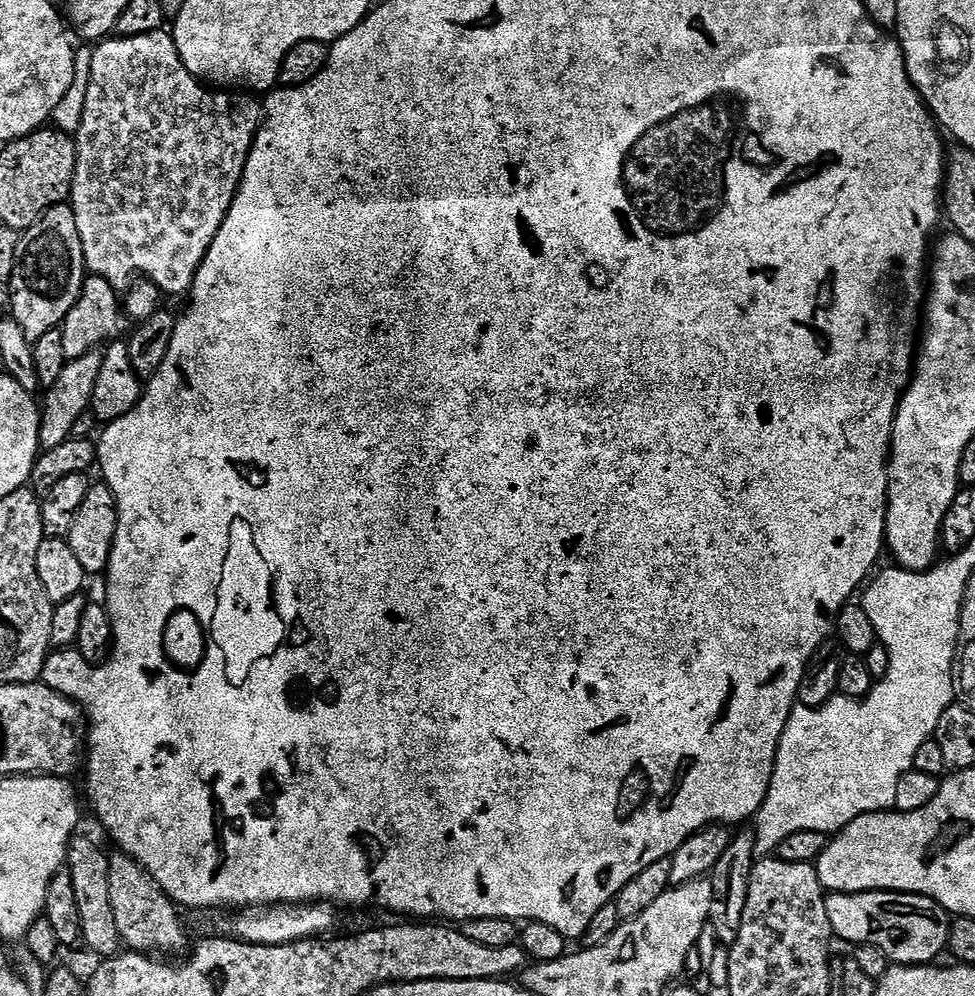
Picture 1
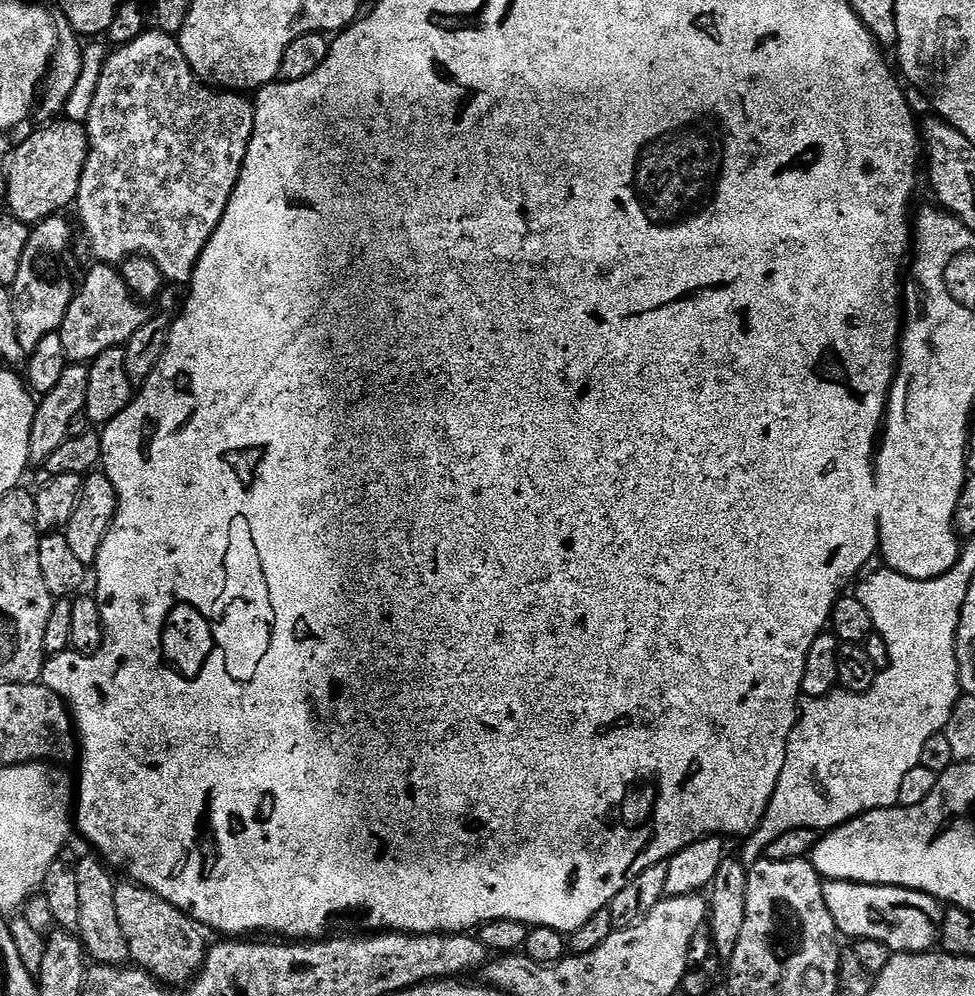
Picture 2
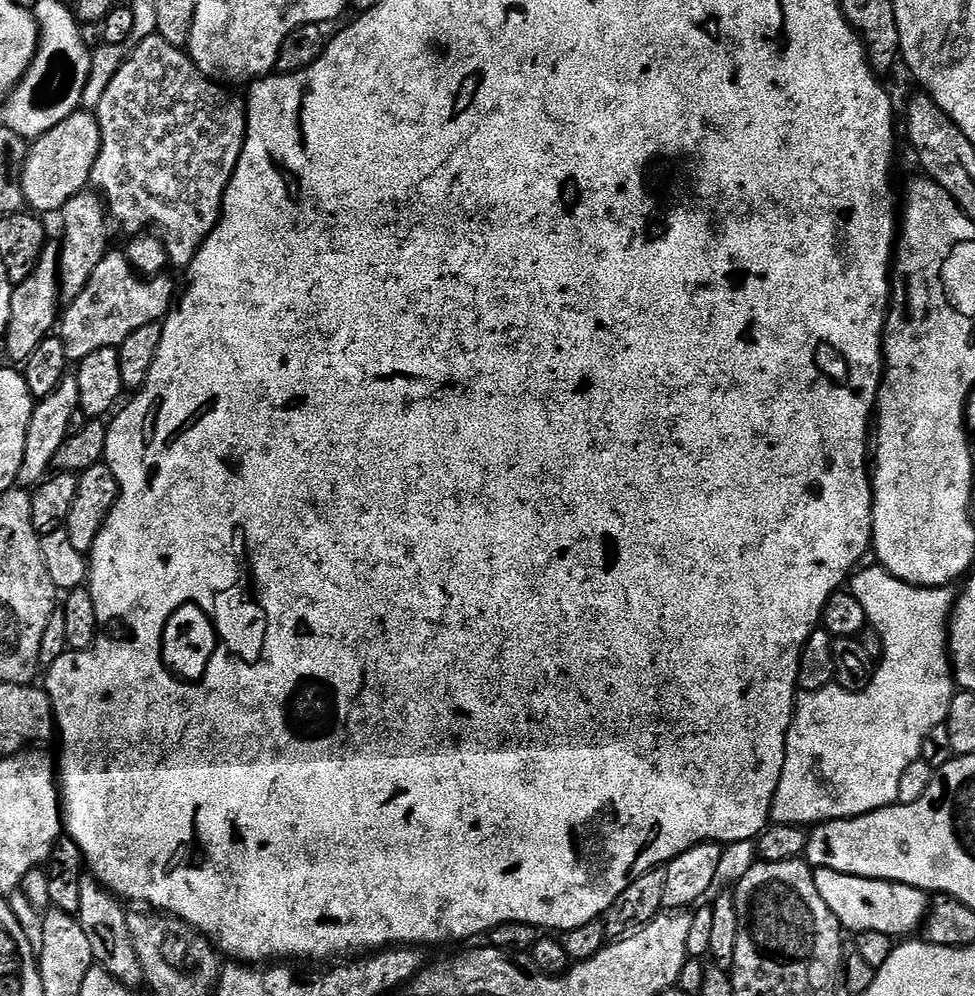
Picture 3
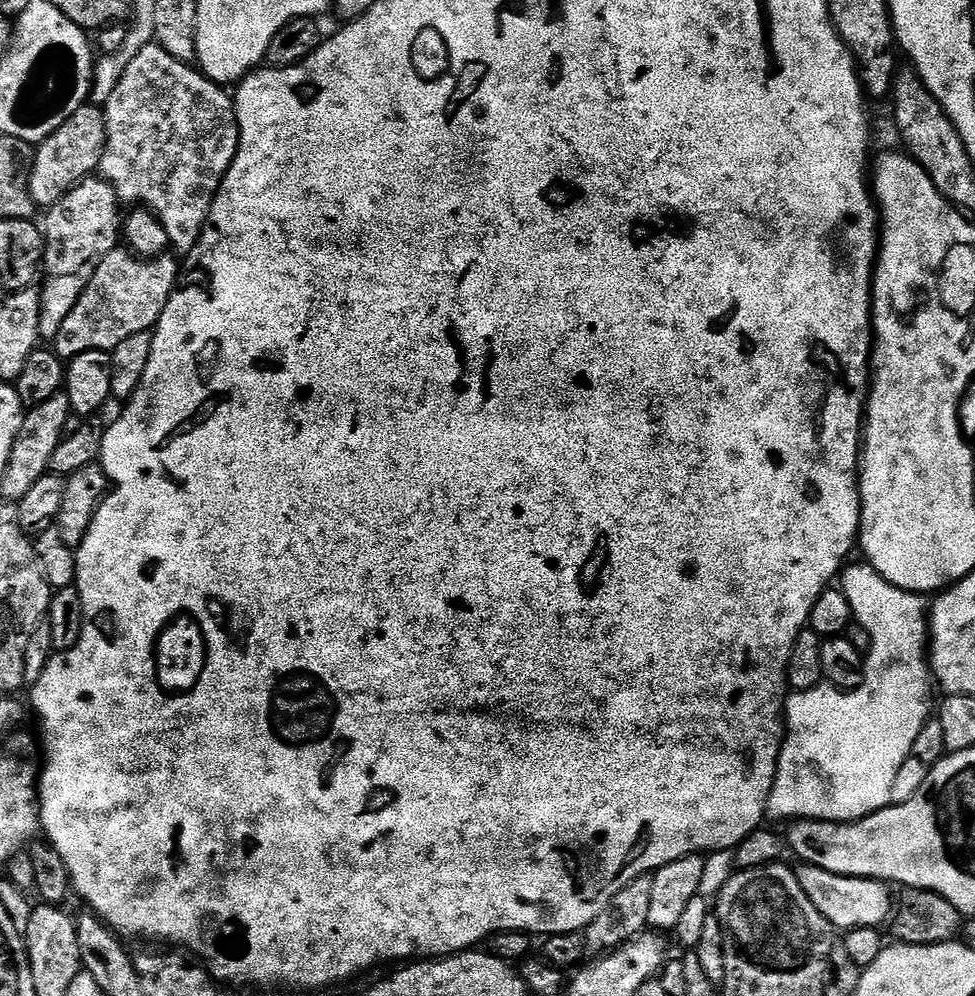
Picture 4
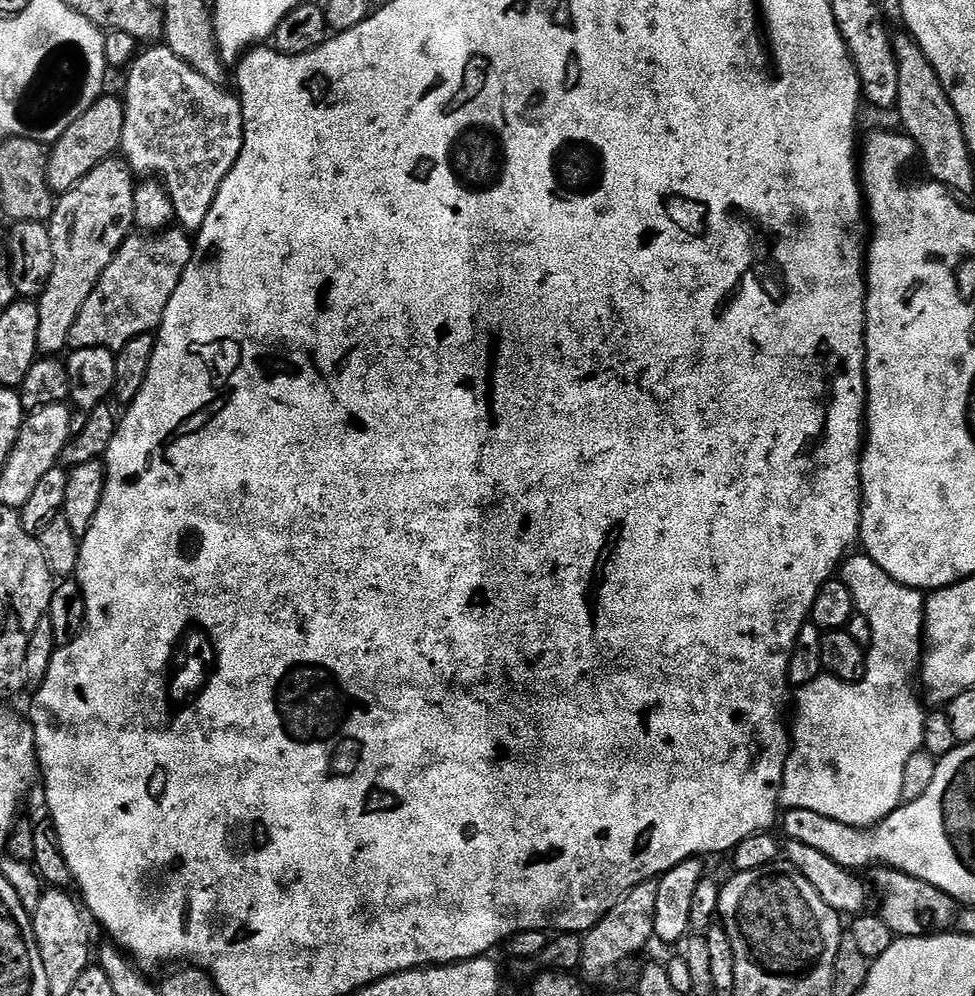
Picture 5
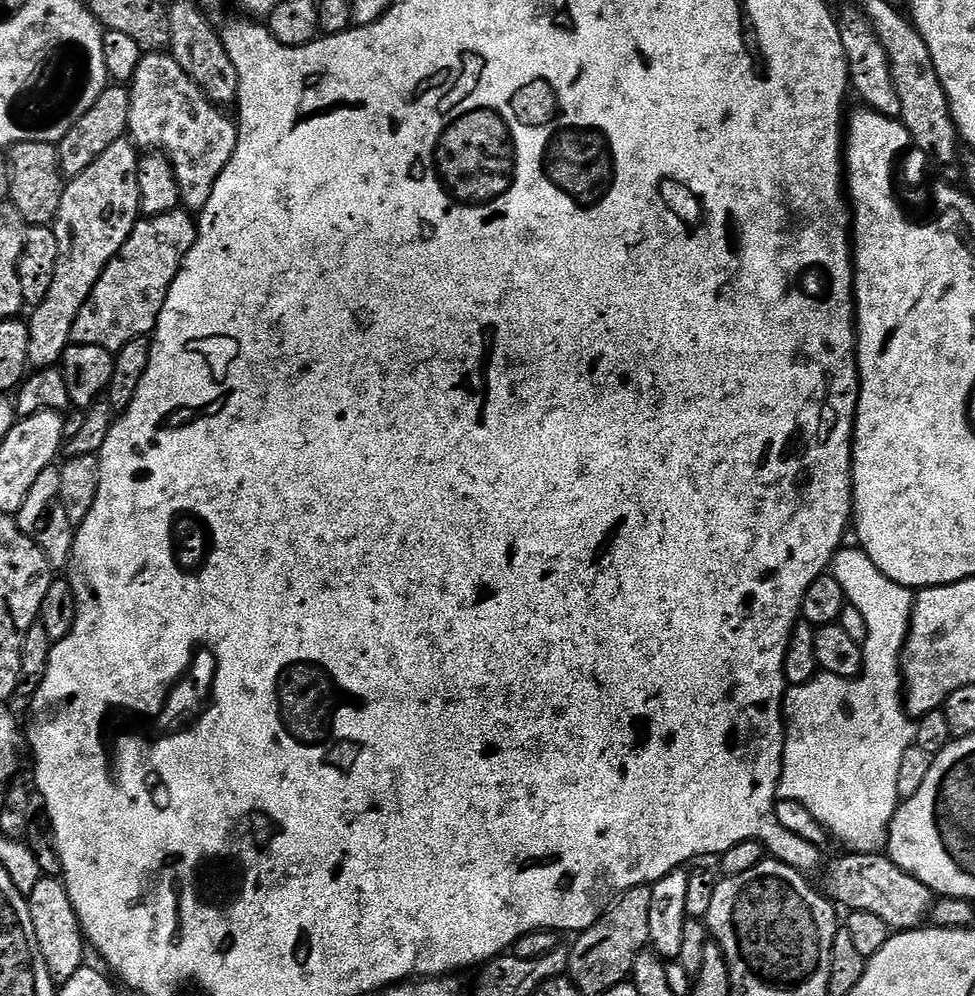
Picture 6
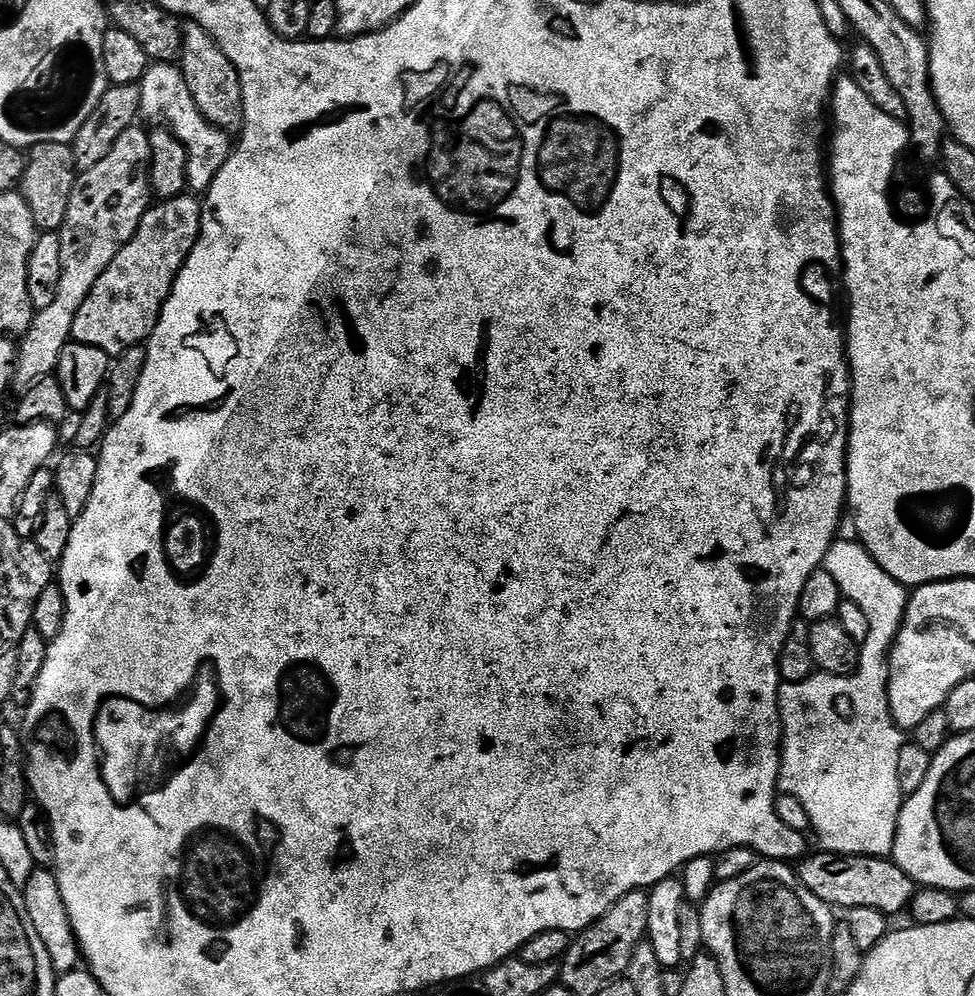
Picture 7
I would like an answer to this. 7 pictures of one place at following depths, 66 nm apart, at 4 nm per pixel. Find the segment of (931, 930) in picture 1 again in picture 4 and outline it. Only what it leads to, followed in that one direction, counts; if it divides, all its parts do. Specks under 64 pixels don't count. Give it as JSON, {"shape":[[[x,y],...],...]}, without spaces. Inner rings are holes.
{"shape":[[[804,866],[801,869],[798,875],[804,882],[804,889],[827,913],[837,929],[880,928],[891,916],[893,919],[892,892],[888,889],[891,887],[885,881],[874,880],[866,876],[839,876],[811,866]]]}

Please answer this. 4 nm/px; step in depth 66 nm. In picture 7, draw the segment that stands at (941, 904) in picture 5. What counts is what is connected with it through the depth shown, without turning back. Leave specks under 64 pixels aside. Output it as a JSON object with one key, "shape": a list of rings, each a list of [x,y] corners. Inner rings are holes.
{"shape":[[[823,850],[814,852],[799,861],[798,875],[802,886],[806,886],[814,898],[822,898],[822,902],[833,909],[870,906],[874,910],[882,910],[889,918],[896,918],[903,908],[905,911],[911,905],[918,890],[916,881],[900,869],[895,859],[883,856],[841,856],[839,852]]]}

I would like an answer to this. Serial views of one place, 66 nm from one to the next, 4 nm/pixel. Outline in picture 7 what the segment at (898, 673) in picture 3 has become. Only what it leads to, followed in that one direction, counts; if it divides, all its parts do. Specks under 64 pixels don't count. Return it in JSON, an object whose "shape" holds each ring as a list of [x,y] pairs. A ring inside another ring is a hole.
{"shape":[[[837,538],[833,540],[830,550],[826,554],[823,567],[838,582],[840,595],[843,599],[854,602],[854,606],[862,606],[862,614],[866,614],[866,622],[870,622],[870,634],[866,634],[866,642],[860,649],[860,667],[850,676],[829,676],[827,674],[813,674],[809,680],[784,684],[780,689],[780,722],[782,725],[782,747],[780,750],[780,779],[778,788],[781,793],[798,798],[808,815],[808,823],[811,831],[816,831],[816,836],[820,839],[819,847],[825,852],[839,852],[841,856],[892,856],[892,847],[896,841],[896,823],[898,822],[898,801],[902,793],[898,786],[898,754],[902,746],[906,743],[905,733],[894,722],[890,714],[890,702],[888,701],[888,654],[892,650],[892,644],[896,641],[898,630],[904,621],[904,612],[908,609],[909,589],[903,584],[899,584],[893,576],[886,574],[882,566],[868,553],[867,548],[855,539],[843,540]]]}

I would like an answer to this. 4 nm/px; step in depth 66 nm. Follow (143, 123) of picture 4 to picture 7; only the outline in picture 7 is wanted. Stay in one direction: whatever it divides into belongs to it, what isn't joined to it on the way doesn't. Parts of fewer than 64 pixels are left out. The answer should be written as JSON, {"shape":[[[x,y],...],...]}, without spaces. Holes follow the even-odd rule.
{"shape":[[[149,63],[139,85],[141,113],[152,120],[161,116],[164,119],[161,121],[176,133],[176,137],[184,143],[184,149],[188,151],[188,188],[196,194],[207,193],[218,170],[222,170],[232,154],[234,144],[229,133],[211,124],[202,114],[202,110],[198,110],[194,94],[190,94],[190,86],[186,86],[186,78],[175,63]]]}

